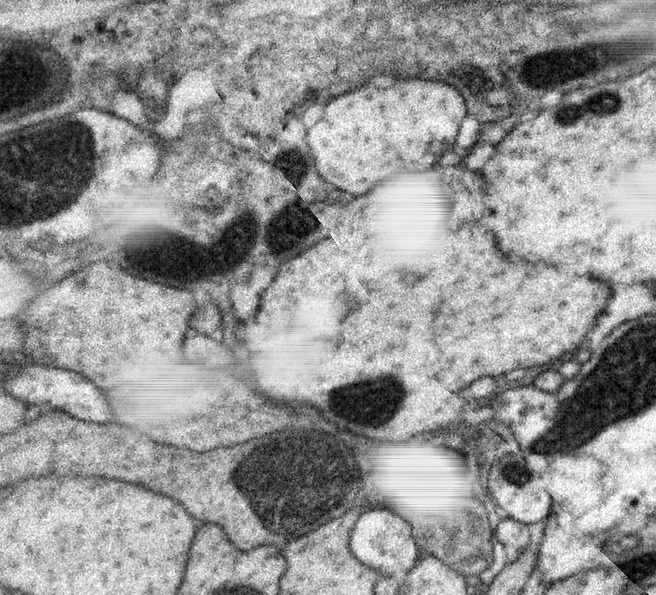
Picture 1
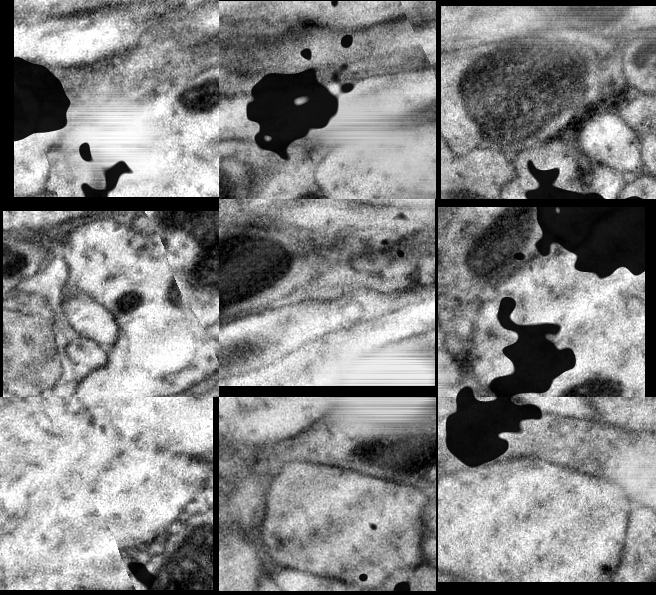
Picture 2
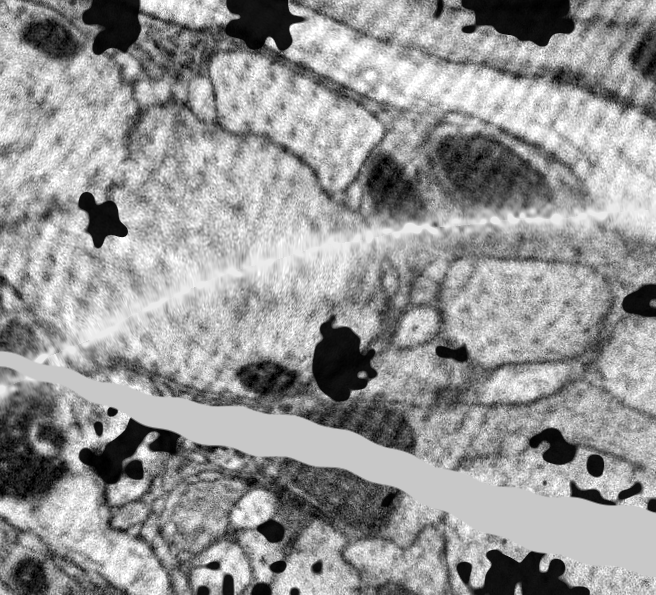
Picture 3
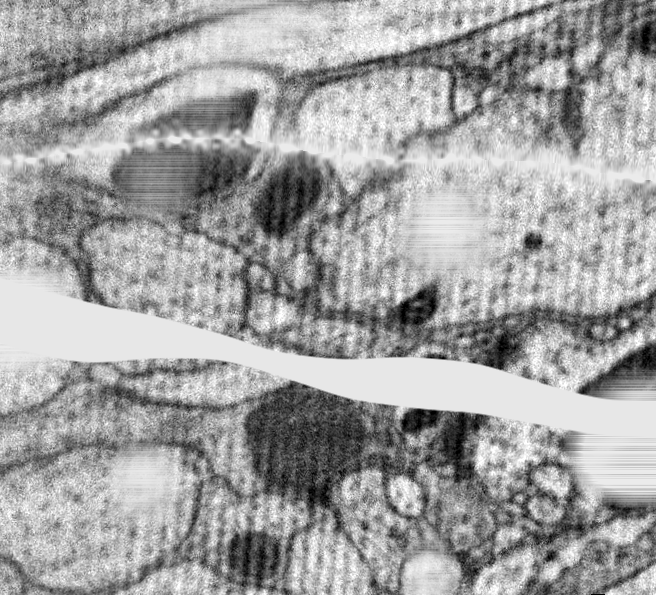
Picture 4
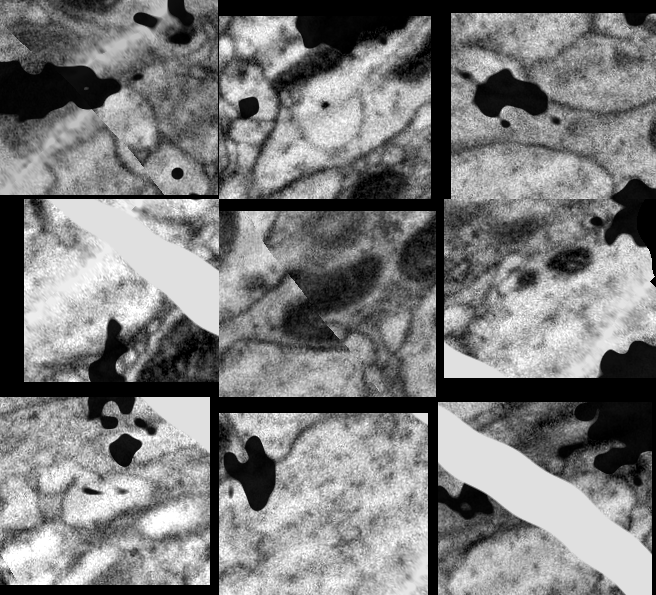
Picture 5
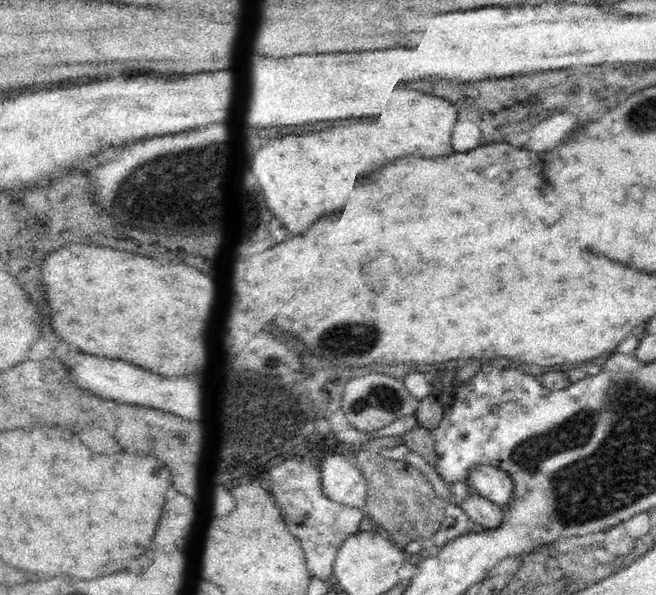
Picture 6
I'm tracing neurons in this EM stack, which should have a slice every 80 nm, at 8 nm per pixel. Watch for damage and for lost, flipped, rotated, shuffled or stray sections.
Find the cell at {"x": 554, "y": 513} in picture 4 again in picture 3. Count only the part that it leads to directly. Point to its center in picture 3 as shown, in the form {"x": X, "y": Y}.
{"x": 136, "y": 511}

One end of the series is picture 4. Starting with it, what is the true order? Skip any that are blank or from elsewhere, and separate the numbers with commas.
4, 6, 3, 2, 5, 1

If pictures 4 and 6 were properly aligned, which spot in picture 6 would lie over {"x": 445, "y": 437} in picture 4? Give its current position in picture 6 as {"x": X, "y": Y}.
{"x": 398, "y": 422}

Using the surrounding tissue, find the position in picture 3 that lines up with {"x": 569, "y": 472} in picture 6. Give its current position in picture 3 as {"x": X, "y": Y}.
{"x": 49, "y": 466}

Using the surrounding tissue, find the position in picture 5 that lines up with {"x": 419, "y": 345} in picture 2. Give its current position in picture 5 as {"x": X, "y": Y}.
{"x": 106, "y": 565}

